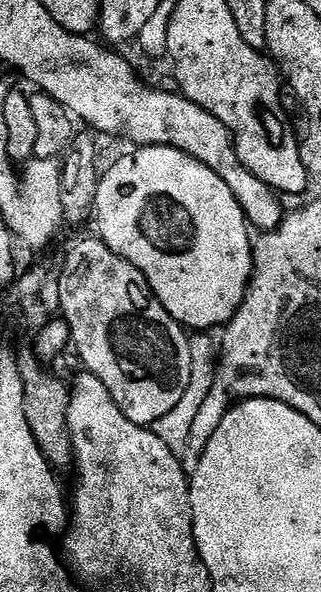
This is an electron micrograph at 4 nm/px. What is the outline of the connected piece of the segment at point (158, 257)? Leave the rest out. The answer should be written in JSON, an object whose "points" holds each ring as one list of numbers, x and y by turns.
{"points":[[147,145,135,148,133,151,135,153,120,158,107,173,105,170,101,174,94,200,96,221,98,217,97,236,112,252,120,255,125,261,132,263,132,267,141,271,144,279,150,284,150,290,158,296,159,303,168,310,172,319,179,321,187,330,210,331,214,329,213,325,225,326,234,318,234,312,242,306,242,300,246,297,246,289,250,286,250,276,254,270,254,246,252,236,250,237,252,229,247,222,246,212,242,210,240,203,236,203,236,195,232,195,232,187,228,187,228,183,224,183,224,179,220,179,220,175,216,175,216,171,212,171,208,167,204,167,204,163,192,159,192,155,167,145]]}

